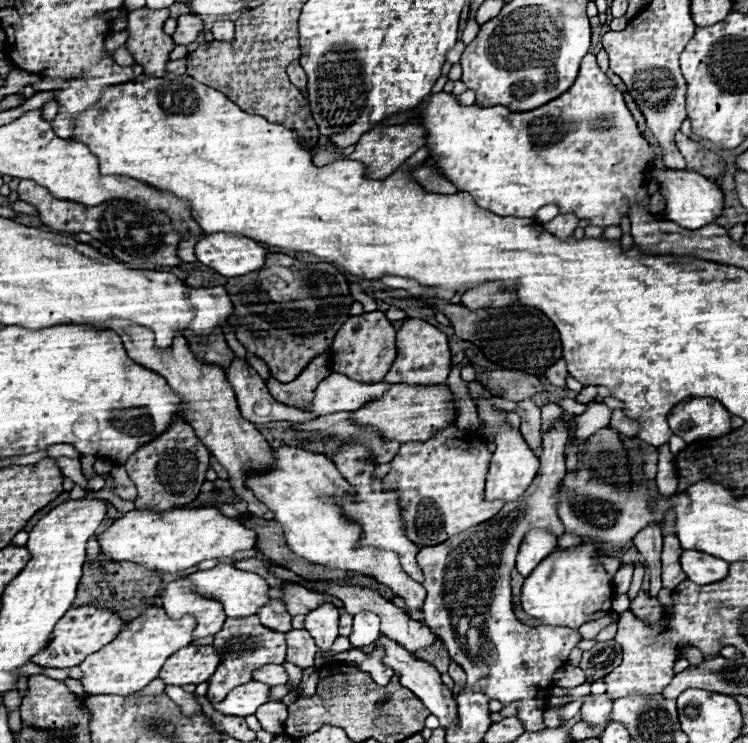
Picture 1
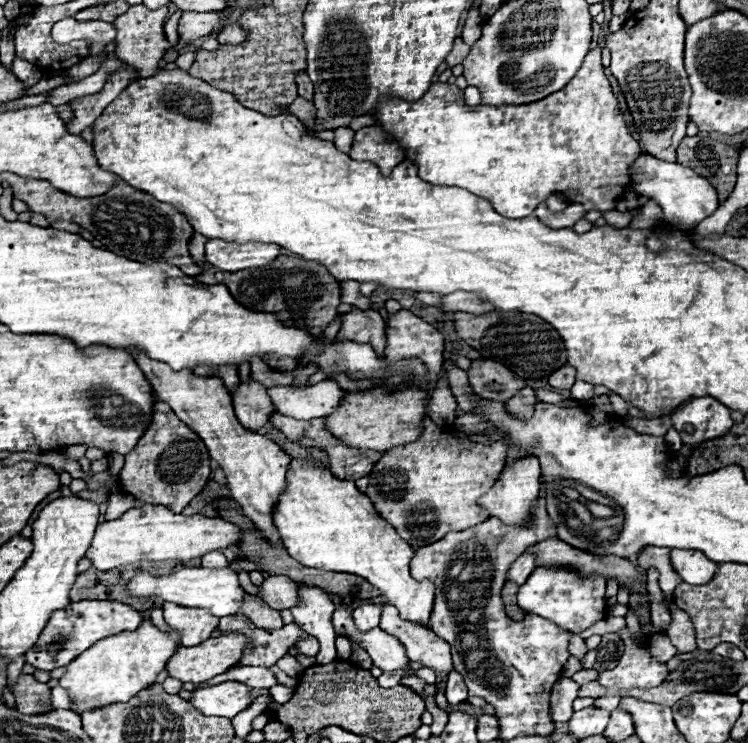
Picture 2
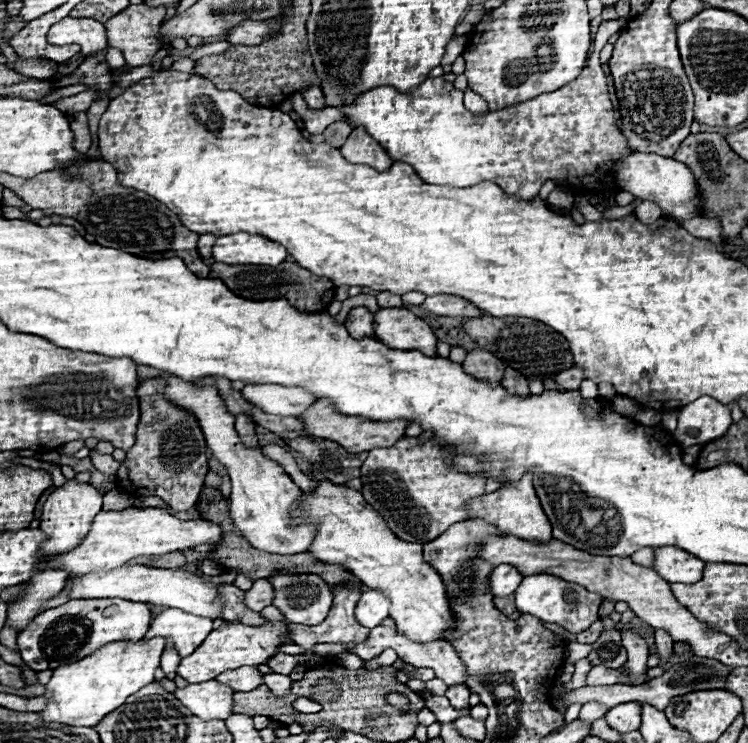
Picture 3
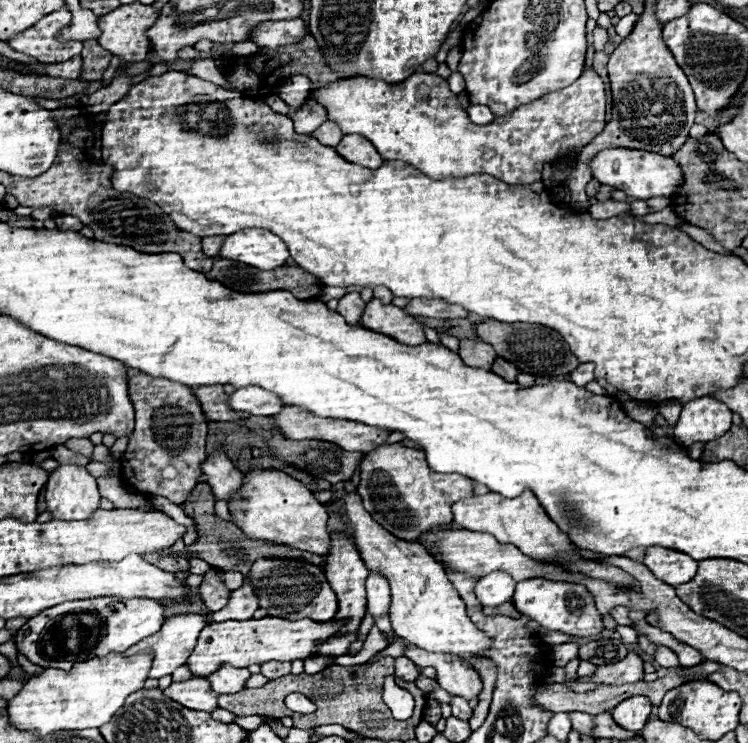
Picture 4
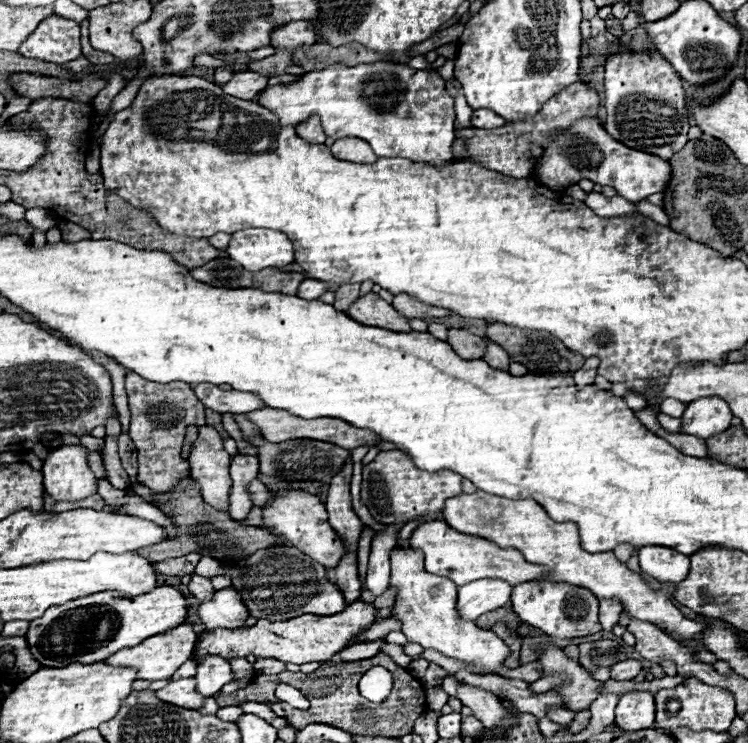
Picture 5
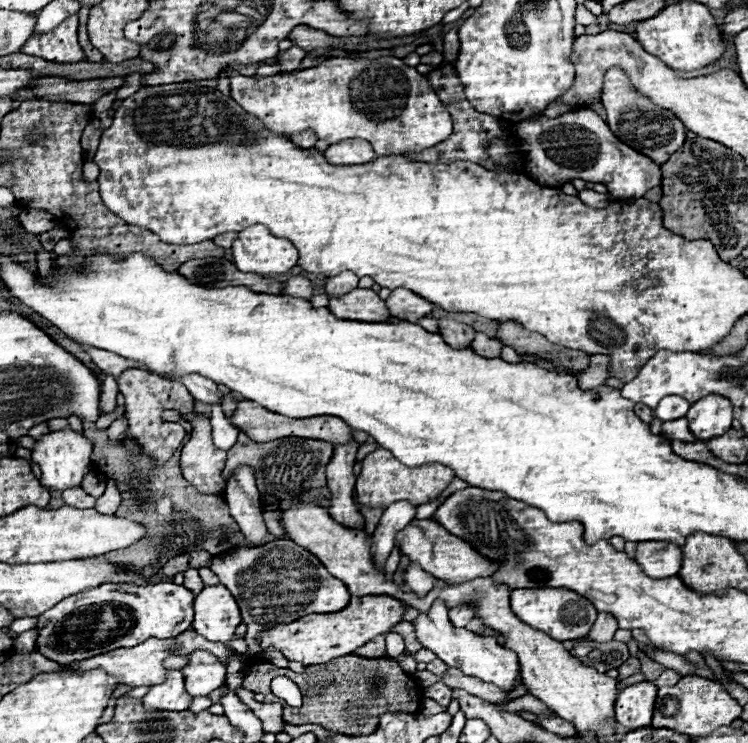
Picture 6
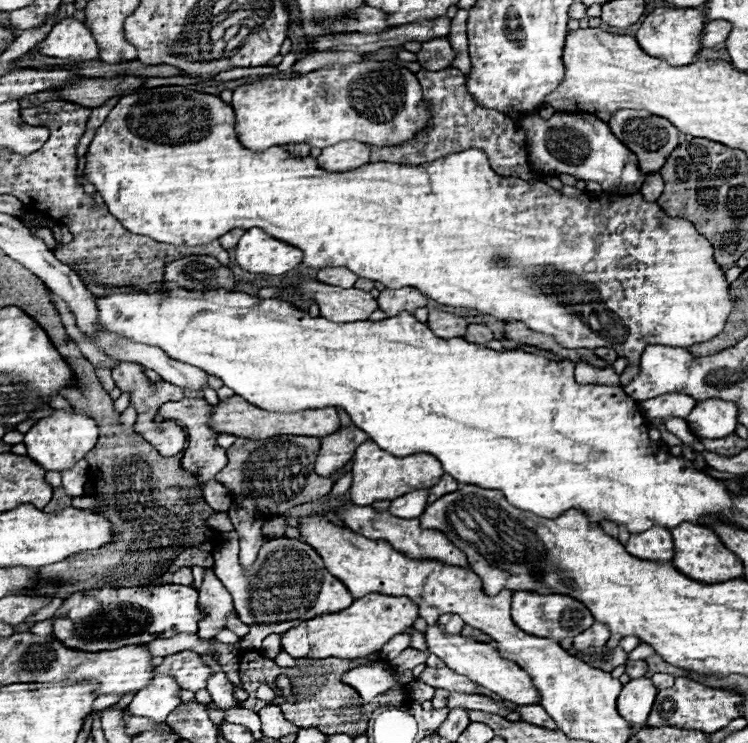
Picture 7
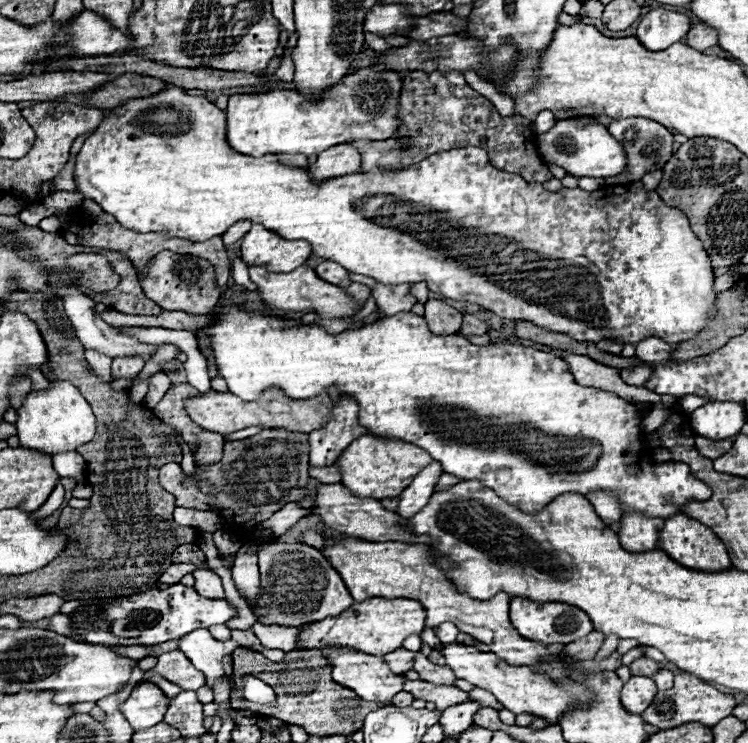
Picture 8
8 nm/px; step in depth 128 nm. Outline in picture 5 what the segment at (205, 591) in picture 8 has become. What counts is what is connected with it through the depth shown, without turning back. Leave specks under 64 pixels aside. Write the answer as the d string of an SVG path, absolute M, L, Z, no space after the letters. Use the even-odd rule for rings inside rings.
M232 588L216 590L214 598L200 602L198 606L200 620L204 624L204 632L212 632L218 628L242 628L248 612L244 610L244 602L240 602L240 594ZM228 658L228 662L230 662L230 666L232 666L232 672L234 672L234 680L238 682L238 680L244 680L244 678L250 678L252 674L254 674L254 668L252 668L252 664L246 660L246 658Z

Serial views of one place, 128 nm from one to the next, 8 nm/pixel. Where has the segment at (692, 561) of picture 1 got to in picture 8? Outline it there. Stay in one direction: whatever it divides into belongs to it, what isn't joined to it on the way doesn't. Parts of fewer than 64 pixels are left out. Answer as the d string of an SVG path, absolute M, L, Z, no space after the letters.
M624 512L620 518L620 544L628 552L648 552L658 548L658 532L664 518L650 518L644 512Z

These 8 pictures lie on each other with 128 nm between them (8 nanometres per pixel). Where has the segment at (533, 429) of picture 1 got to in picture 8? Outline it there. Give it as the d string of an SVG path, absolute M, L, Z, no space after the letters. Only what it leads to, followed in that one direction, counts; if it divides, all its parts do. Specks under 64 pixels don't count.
M464 314L464 320L462 320L462 328L460 328L460 334L468 336L468 334L486 334L488 332L488 324L478 320L474 314Z

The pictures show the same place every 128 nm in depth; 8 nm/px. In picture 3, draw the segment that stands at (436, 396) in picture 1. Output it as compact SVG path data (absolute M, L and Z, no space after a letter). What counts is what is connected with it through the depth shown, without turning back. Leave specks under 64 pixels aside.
M314 402L308 410L298 414L296 418L302 422L304 432L308 436L338 442L348 452L368 452L372 448L388 448L404 436L404 430L408 426L408 422L386 422L386 424L382 424L382 422L368 422L364 418L340 418L340 414L332 414L332 410L328 410L328 406L324 406L324 402Z

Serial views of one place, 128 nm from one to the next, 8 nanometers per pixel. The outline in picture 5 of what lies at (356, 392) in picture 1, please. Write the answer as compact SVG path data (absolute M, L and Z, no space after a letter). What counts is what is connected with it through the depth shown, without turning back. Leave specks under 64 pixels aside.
M200 382L194 384L192 390L196 392L198 400L214 410L214 412L232 412L232 414L246 414L258 408L264 408L264 402L260 402L260 398L256 398L256 394L240 394L238 390L220 390L218 386L212 386L208 382Z

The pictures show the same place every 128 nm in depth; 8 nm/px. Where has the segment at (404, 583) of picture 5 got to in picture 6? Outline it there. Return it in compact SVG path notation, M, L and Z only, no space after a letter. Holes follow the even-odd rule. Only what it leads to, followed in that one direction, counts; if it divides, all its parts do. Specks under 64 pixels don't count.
M410 564L408 568L406 568L406 572L404 572L404 582L412 588L412 592L416 592L418 596L424 596L430 588L432 588L432 584L442 584L440 580L432 580L434 576L432 574L424 574L424 570L420 570L420 566L416 566L416 564ZM436 602L428 614L420 614L414 620L416 636L422 642L424 648L432 650L440 660L444 660L450 668L462 670L466 676L482 678L484 682L496 684L500 690L514 690L518 682L518 658L516 652L500 646L496 638L490 636L478 636L470 630L452 630L452 624L448 622L448 608L444 602Z

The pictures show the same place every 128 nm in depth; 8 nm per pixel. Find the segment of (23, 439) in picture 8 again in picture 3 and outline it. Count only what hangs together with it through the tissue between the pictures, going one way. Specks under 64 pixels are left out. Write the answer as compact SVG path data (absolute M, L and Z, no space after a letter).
M72 478L72 480L66 480L66 484L62 488L56 488L48 496L42 516L40 516L40 528L46 532L46 542L42 546L44 556L64 554L64 550L76 548L80 544L80 538L84 538L84 534L88 532L92 518L100 510L102 510L102 494L94 486Z

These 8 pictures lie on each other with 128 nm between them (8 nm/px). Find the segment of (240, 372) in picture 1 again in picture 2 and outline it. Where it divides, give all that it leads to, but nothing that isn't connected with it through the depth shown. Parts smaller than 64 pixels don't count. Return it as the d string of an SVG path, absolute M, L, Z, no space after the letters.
M252 378L240 382L234 392L234 412L246 430L256 432L262 428L274 410L276 408L268 400L266 388L262 384L254 382Z

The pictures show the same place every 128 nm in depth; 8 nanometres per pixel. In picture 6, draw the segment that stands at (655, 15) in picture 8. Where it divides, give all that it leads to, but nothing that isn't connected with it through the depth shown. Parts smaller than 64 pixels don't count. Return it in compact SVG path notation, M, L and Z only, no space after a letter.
M698 2L670 4L654 18L638 22L636 40L648 54L658 56L674 70L698 70L720 58L724 52L724 42L710 10L706 6L700 6Z

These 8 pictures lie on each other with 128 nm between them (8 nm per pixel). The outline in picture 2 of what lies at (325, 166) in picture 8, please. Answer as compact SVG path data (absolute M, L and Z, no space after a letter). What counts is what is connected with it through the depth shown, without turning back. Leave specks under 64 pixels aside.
M378 126L356 130L348 154L352 160L368 160L376 164L384 176L388 176L392 168L404 160L404 152L398 142L394 142L394 138L384 134L384 130L380 130Z

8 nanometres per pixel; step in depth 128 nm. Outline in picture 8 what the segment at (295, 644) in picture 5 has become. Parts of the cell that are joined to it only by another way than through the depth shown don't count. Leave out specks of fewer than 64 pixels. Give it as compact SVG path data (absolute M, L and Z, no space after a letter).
M368 598L364 602L354 602L352 608L348 608L344 614L338 614L336 618L324 618L324 622L302 626L298 634L298 648L312 650L326 644L340 644L372 656L384 656L400 648L410 634L422 634L422 630L426 628L424 622L426 622L426 610L416 600Z

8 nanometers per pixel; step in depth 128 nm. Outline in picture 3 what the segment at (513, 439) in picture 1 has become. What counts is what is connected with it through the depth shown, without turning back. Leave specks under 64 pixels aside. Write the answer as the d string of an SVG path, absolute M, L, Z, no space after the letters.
M532 472L524 474L524 478L516 486L502 486L500 490L492 494L484 494L480 498L472 498L464 504L470 518L486 520L488 524L496 526L502 536L518 536L528 542L540 542L546 544L552 540L552 526L536 498L534 486L532 486Z

